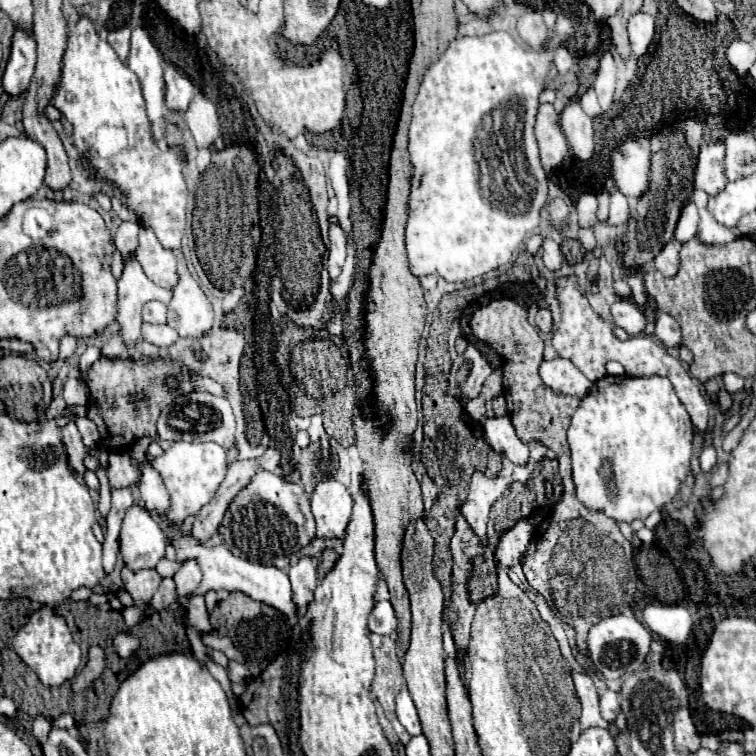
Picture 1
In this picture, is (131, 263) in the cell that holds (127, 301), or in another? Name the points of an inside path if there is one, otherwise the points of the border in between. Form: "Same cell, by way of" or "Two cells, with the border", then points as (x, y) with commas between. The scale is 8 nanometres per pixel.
Same cell, by way of (129, 301)

